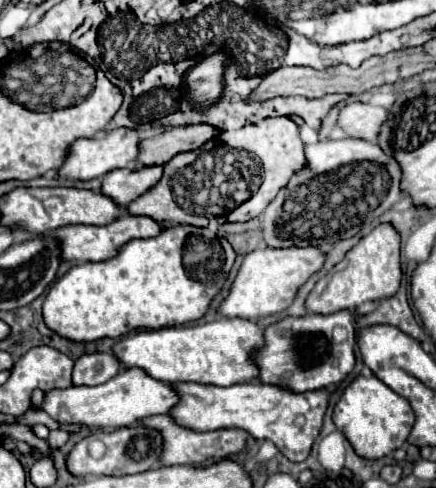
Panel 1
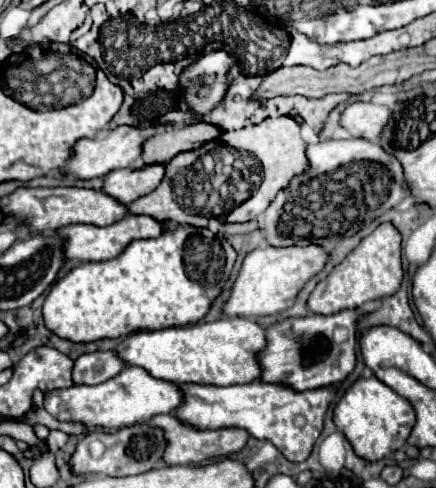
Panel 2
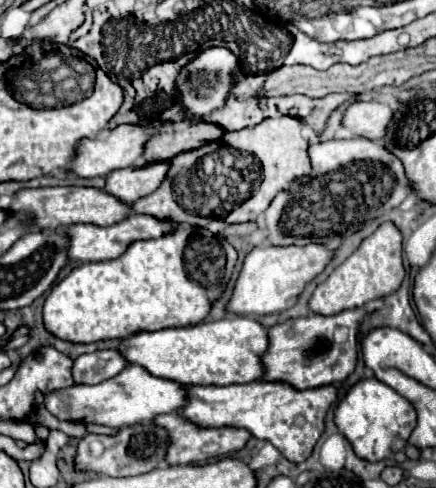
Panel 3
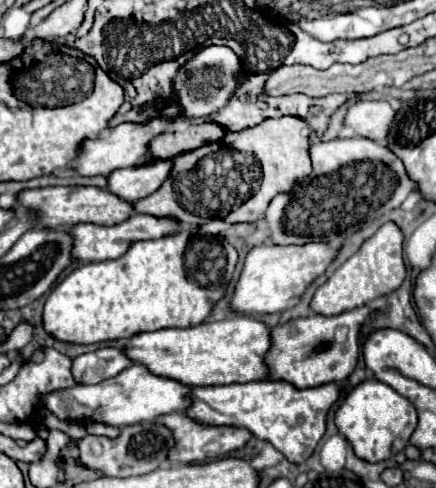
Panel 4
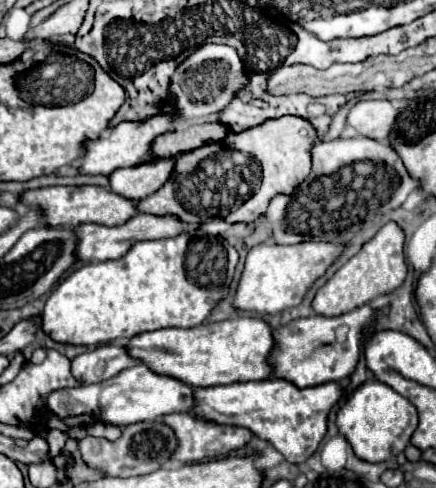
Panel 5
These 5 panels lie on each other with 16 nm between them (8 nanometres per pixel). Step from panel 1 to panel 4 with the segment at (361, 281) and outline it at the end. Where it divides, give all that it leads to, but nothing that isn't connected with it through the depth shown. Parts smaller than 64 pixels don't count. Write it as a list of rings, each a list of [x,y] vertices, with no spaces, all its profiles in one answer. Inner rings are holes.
[[[394,222],[382,224],[368,240],[362,242],[356,254],[352,254],[340,268],[334,270],[334,274],[322,286],[316,288],[310,300],[310,308],[322,316],[336,316],[344,310],[364,306],[366,302],[378,296],[392,294],[396,288],[400,288],[406,276],[406,268],[402,260],[402,240],[404,236]]]

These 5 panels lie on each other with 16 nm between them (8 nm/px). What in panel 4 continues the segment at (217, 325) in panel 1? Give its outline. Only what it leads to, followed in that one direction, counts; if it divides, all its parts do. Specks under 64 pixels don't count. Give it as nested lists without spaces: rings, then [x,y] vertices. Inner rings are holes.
[[[234,316],[234,318],[224,318],[220,322],[202,322],[190,328],[164,328],[156,332],[140,332],[128,338],[120,348],[132,362],[146,366],[156,376],[170,378],[186,386],[214,386],[214,384],[226,386],[226,384],[266,378],[268,368],[264,364],[264,354],[270,348],[268,332],[270,328],[260,320],[254,320],[248,316]]]

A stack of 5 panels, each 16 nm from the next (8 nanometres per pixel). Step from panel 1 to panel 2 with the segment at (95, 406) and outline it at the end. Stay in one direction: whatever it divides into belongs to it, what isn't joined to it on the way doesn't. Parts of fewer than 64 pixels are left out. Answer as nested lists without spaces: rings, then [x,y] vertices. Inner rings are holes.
[[[126,366],[114,378],[98,386],[72,386],[64,390],[52,390],[44,396],[44,408],[60,422],[80,422],[84,426],[104,426],[118,430],[144,422],[156,414],[168,414],[180,404],[180,390],[176,384],[156,380],[144,372],[144,368]]]

